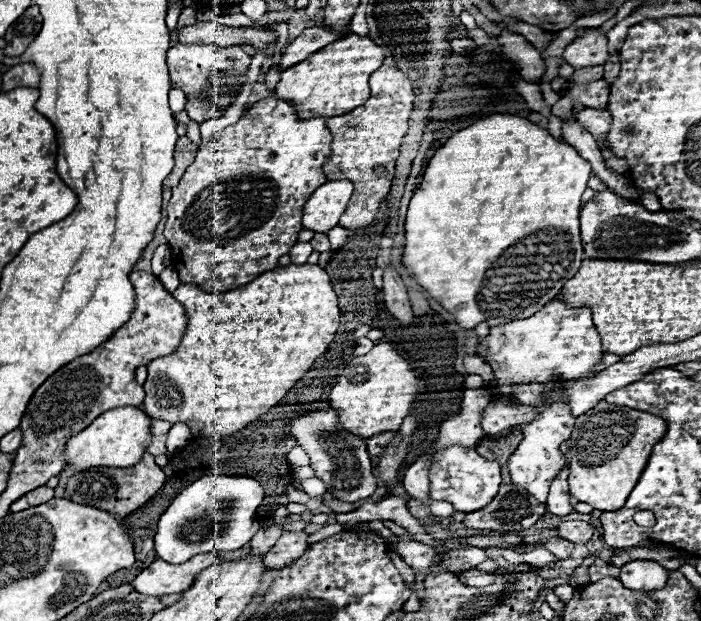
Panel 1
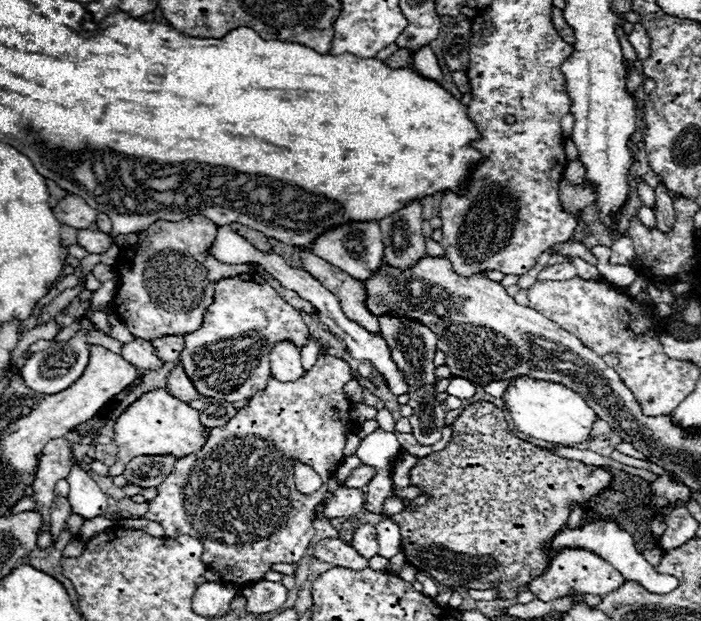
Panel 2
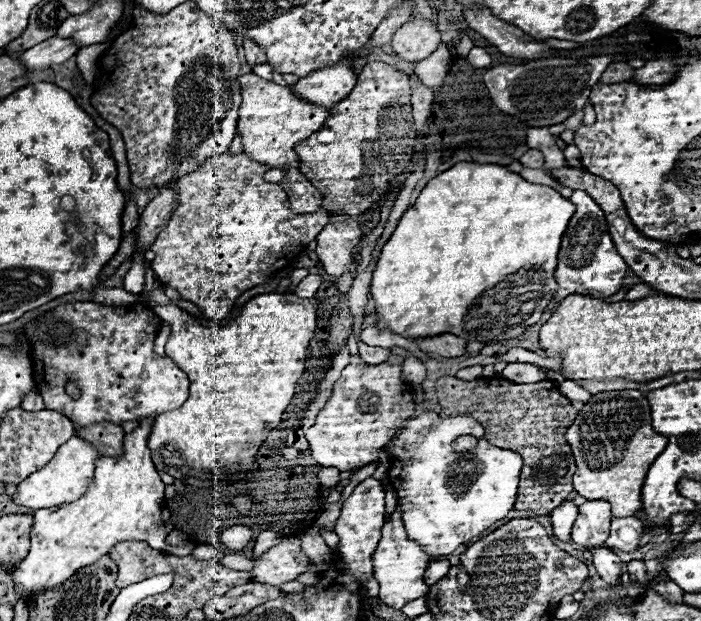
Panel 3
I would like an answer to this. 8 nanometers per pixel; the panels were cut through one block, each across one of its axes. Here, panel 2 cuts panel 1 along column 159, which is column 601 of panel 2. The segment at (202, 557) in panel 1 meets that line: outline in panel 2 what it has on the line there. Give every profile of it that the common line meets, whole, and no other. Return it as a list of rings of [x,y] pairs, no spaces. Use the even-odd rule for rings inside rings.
[[[564,548],[552,558],[550,568],[540,578],[532,580],[526,590],[532,592],[536,596],[536,600],[550,602],[550,600],[556,600],[556,598],[564,598],[568,594],[604,596],[604,594],[616,590],[622,584],[624,584],[624,578],[618,574],[618,570],[612,568],[600,556],[596,556],[596,554],[592,554],[590,550],[584,550],[584,548]]]

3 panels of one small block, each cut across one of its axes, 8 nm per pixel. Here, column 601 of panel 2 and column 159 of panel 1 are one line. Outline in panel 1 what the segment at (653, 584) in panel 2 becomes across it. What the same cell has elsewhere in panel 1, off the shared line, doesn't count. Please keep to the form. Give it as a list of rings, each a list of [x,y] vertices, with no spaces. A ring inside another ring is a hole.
[[[210,474],[194,480],[190,486],[186,486],[168,506],[168,510],[160,516],[158,530],[154,536],[154,548],[156,554],[170,562],[170,564],[182,564],[188,562],[196,554],[206,554],[206,552],[232,552],[242,546],[246,546],[252,536],[260,530],[258,524],[258,506],[264,500],[264,488],[250,476],[222,476],[222,474]]]

